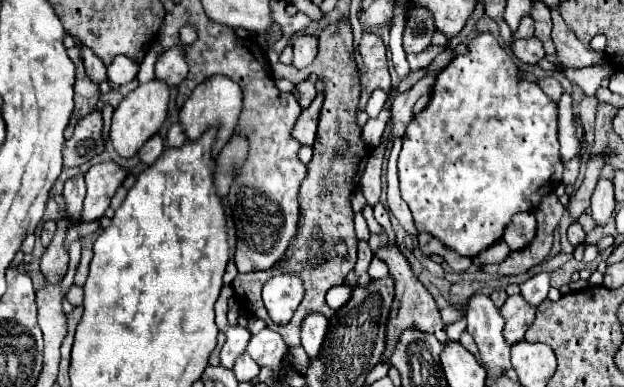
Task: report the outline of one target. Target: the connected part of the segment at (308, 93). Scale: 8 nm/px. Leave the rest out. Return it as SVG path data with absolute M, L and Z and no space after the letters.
M304 80L304 82L300 82L296 88L298 88L298 104L300 104L302 108L310 106L310 102L316 98L316 88L314 88L314 84L312 84L310 80Z

